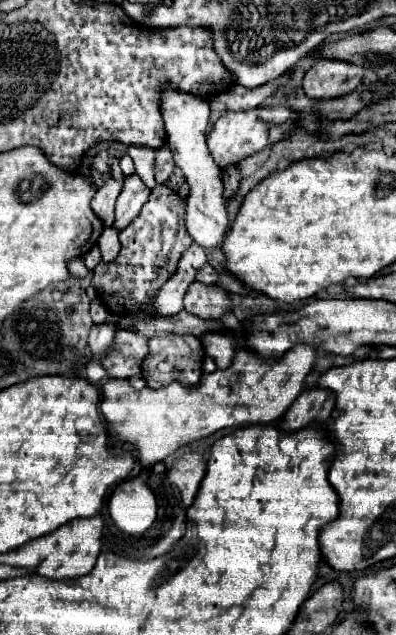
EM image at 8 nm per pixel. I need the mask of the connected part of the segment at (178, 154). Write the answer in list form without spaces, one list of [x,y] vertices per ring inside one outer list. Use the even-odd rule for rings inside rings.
[[[163,88],[161,114],[165,122],[165,132],[169,138],[169,148],[175,156],[175,164],[183,170],[185,180],[189,184],[189,196],[187,196],[187,208],[185,208],[187,234],[191,234],[193,240],[203,248],[221,248],[227,228],[229,228],[229,220],[227,220],[225,198],[223,198],[221,170],[211,160],[209,148],[205,144],[205,132],[207,132],[209,116],[211,116],[209,102],[205,98],[199,98],[187,92]]]

